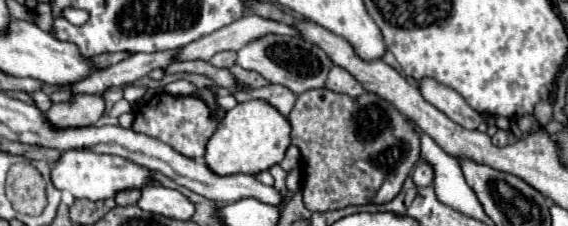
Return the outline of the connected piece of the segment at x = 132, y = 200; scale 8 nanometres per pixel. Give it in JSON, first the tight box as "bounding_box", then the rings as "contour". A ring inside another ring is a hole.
{"bounding_box":[115,189,141,205],"contour":[[[131,189],[131,191],[117,193],[115,201],[117,201],[117,205],[135,205],[139,197],[141,197],[141,191],[139,189]]]}

